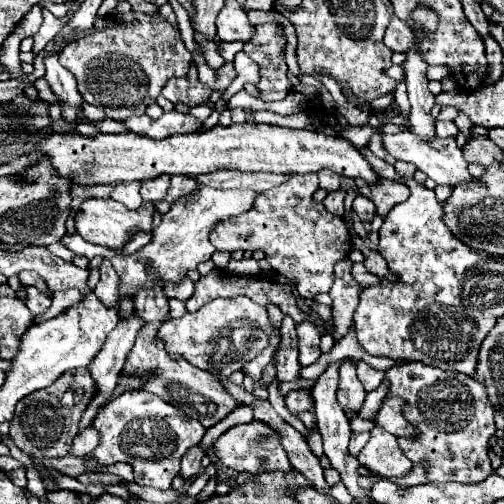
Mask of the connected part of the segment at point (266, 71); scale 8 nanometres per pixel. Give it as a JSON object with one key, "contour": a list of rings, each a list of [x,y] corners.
{"contour":[[[277,22],[255,28],[255,36],[247,42],[247,54],[259,64],[259,82],[255,84],[259,98],[265,102],[283,100],[291,92],[285,64],[285,36]]]}

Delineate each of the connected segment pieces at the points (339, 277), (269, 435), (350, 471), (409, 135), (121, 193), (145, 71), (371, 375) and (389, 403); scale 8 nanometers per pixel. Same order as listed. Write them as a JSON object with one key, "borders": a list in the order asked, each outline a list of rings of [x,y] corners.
{"borders":[[[[349,258],[341,260],[335,266],[335,282],[331,288],[331,298],[333,298],[333,338],[339,342],[353,326],[353,314],[359,304],[359,292],[363,290],[355,278],[351,276],[353,262]]],[[[249,422],[249,424],[241,424],[235,426],[231,430],[227,430],[225,434],[221,434],[217,438],[217,442],[213,444],[215,456],[219,458],[219,462],[235,472],[243,472],[237,476],[237,484],[245,484],[249,482],[253,476],[251,474],[261,474],[261,472],[273,472],[273,470],[281,470],[281,472],[289,472],[291,470],[291,462],[287,460],[287,454],[283,452],[283,446],[279,444],[279,436],[267,428],[267,424],[263,422]]],[[[331,362],[327,366],[327,370],[319,376],[319,380],[315,382],[313,386],[313,398],[315,398],[315,414],[317,414],[317,420],[319,420],[319,432],[323,436],[323,450],[325,450],[325,456],[331,460],[331,466],[341,474],[343,478],[343,484],[347,486],[347,490],[353,494],[353,498],[359,498],[359,500],[369,500],[369,492],[361,490],[359,486],[359,462],[357,458],[353,458],[349,452],[347,452],[347,446],[349,446],[349,438],[351,438],[351,428],[349,428],[349,418],[345,416],[345,412],[341,410],[339,402],[337,402],[337,396],[335,396],[335,388],[339,386],[339,362]]],[[[397,132],[397,134],[385,134],[383,144],[391,156],[403,162],[415,164],[421,172],[425,172],[431,180],[437,184],[469,184],[469,182],[479,182],[479,178],[473,178],[467,170],[467,160],[463,158],[461,148],[455,144],[453,138],[435,138],[433,142],[421,142],[413,132]]],[[[135,182],[115,184],[115,190],[113,190],[111,198],[113,198],[115,202],[125,204],[125,206],[131,208],[131,210],[137,210],[137,208],[141,206],[141,202],[143,202],[143,198],[141,198],[141,194],[139,194],[139,188],[141,188],[141,184],[135,184]]],[[[127,12],[123,16],[115,16],[111,26],[105,32],[89,34],[67,44],[59,54],[59,62],[75,76],[77,88],[85,102],[103,108],[105,116],[111,120],[127,120],[129,116],[145,114],[145,108],[157,100],[157,96],[161,94],[161,88],[169,78],[187,76],[191,54],[185,48],[179,30],[171,26],[163,16]]],[[[359,364],[357,376],[359,376],[363,388],[365,388],[367,392],[371,392],[371,390],[375,390],[375,388],[381,384],[381,380],[385,378],[385,372],[379,372],[379,370],[371,368],[369,364]]],[[[385,396],[381,408],[371,420],[393,436],[415,436],[415,428],[407,424],[403,416],[403,400],[399,400],[399,396]]]]}

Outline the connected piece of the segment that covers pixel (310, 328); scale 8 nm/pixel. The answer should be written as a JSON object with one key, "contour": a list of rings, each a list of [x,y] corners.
{"contour":[[[303,322],[297,326],[297,338],[299,338],[299,364],[311,366],[319,360],[319,332],[317,326],[311,322]]]}

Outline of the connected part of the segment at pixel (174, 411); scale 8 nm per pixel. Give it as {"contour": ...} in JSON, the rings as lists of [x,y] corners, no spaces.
{"contour":[[[145,390],[125,392],[109,402],[93,420],[93,428],[97,428],[101,436],[97,448],[93,450],[101,466],[111,466],[117,462],[131,464],[137,484],[161,490],[171,488],[171,480],[179,474],[181,456],[191,446],[197,446],[205,436],[199,420],[183,416],[183,410]]]}

